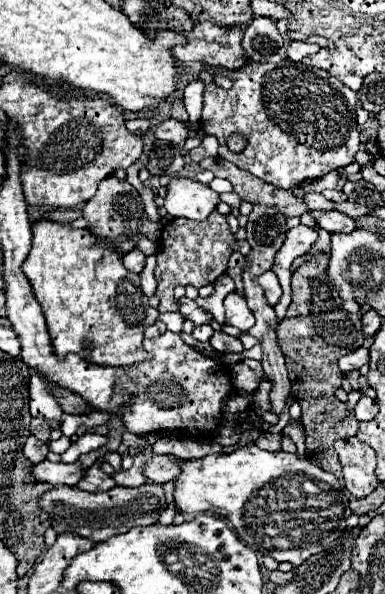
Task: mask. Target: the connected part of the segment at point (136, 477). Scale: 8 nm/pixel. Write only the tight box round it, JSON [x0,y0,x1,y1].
[115,456,147,487]

